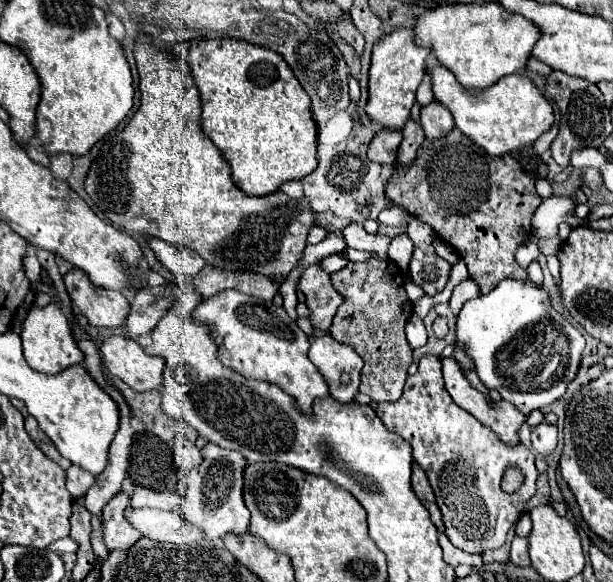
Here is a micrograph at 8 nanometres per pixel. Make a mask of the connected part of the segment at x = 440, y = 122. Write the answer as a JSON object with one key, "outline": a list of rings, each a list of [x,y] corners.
{"outline":[[[438,101],[424,105],[420,115],[422,115],[424,133],[426,133],[428,139],[440,139],[440,137],[448,135],[448,131],[454,127],[452,113],[448,111],[446,105],[442,105]]]}

